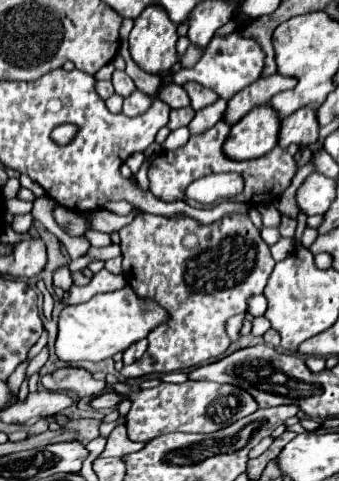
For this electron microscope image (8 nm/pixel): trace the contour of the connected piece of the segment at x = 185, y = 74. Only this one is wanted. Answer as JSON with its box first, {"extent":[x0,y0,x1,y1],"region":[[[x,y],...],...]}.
{"extent":[163,33,264,101],"region":[[[230,33],[226,37],[214,37],[210,41],[206,53],[202,55],[202,59],[192,69],[182,69],[182,71],[176,73],[169,70],[164,72],[163,75],[172,75],[172,81],[178,83],[178,85],[182,85],[186,81],[198,81],[200,85],[214,89],[214,93],[218,93],[218,97],[228,101],[238,91],[242,91],[244,87],[254,83],[260,77],[262,67],[264,67],[264,53],[262,53],[260,45],[252,39],[240,37],[238,33]]]}

